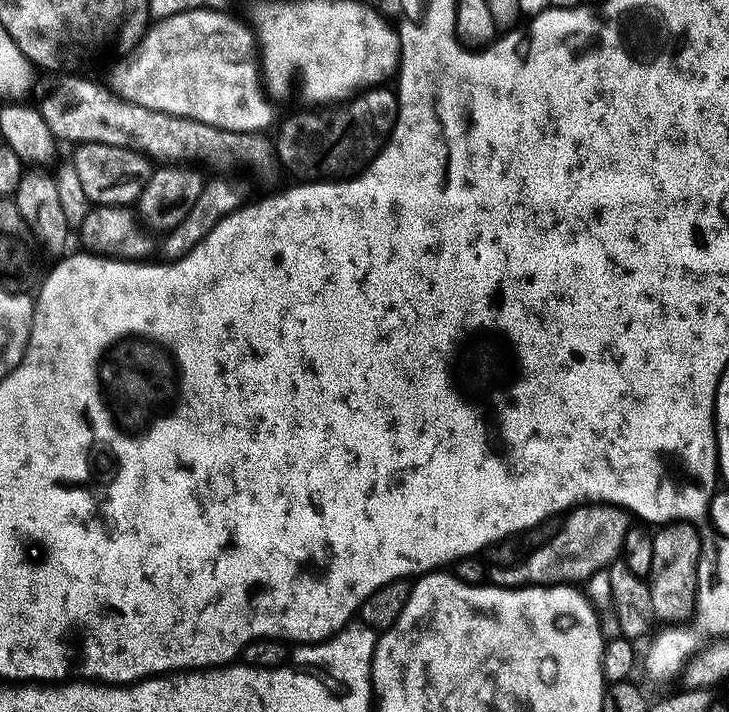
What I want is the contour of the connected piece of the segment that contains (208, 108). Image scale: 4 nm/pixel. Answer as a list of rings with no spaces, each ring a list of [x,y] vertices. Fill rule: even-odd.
[[[195,8],[156,20],[136,47],[125,55],[128,57],[113,66],[107,80],[112,91],[126,102],[146,106],[146,110],[162,110],[171,116],[194,118],[206,122],[206,126],[218,126],[222,130],[263,133],[268,130],[264,128],[271,129],[272,108],[264,97],[265,89],[257,66],[258,50],[252,46],[253,29],[247,23],[239,24],[226,13],[224,10]]]

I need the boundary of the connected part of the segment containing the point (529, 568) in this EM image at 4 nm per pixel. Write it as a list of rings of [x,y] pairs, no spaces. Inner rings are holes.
[[[589,502],[579,505],[563,517],[558,534],[554,534],[554,538],[544,540],[541,548],[533,547],[517,563],[489,567],[487,583],[497,588],[523,588],[573,586],[572,584],[578,583],[579,580],[580,583],[587,582],[594,573],[605,571],[617,563],[618,557],[623,553],[624,539],[629,527],[629,513],[614,504]]]

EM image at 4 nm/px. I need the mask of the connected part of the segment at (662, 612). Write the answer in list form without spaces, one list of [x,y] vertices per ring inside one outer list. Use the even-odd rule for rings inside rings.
[[[673,522],[657,527],[652,532],[654,542],[654,562],[648,575],[648,606],[653,617],[656,616],[668,626],[680,626],[691,621],[696,610],[696,564],[700,561],[700,528],[692,522]]]

